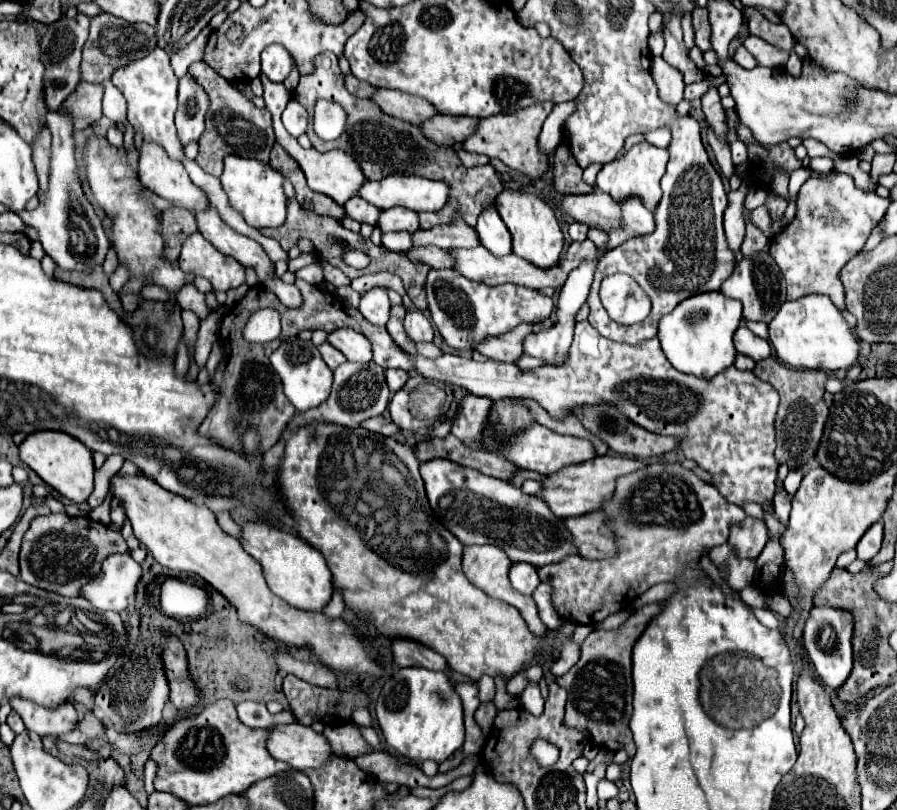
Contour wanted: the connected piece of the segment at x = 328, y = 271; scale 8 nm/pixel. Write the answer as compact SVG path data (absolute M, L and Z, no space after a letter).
M315 251L312 252L312 255L322 266L325 281L332 283L335 287L350 285L350 279L338 268L324 262Z

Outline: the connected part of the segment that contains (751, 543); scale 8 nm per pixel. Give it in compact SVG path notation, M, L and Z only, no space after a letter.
M748 516L742 526L732 526L728 542L738 558L756 560L768 542L768 528L764 522Z

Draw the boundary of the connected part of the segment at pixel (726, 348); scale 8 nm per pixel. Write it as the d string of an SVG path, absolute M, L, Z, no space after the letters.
M704 292L682 300L658 325L657 336L668 362L696 378L714 378L724 368L732 366L736 360L736 348L732 336L742 320L742 304L738 300L726 298L722 292Z

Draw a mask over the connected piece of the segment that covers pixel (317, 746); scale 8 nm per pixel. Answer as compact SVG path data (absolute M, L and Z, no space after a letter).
M302 724L274 726L268 740L268 752L276 760L290 764L294 770L320 768L332 758L330 742L310 726Z

